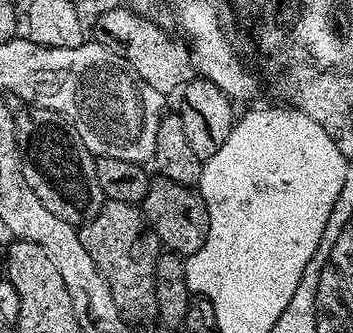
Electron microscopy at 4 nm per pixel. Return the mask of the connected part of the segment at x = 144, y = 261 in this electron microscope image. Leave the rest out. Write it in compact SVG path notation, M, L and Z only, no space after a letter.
M125 201L104 202L102 209L82 224L78 232L81 245L85 245L85 253L93 257L119 308L135 315L152 310L155 307L152 294L156 288L155 266L161 254L161 244L142 210Z

